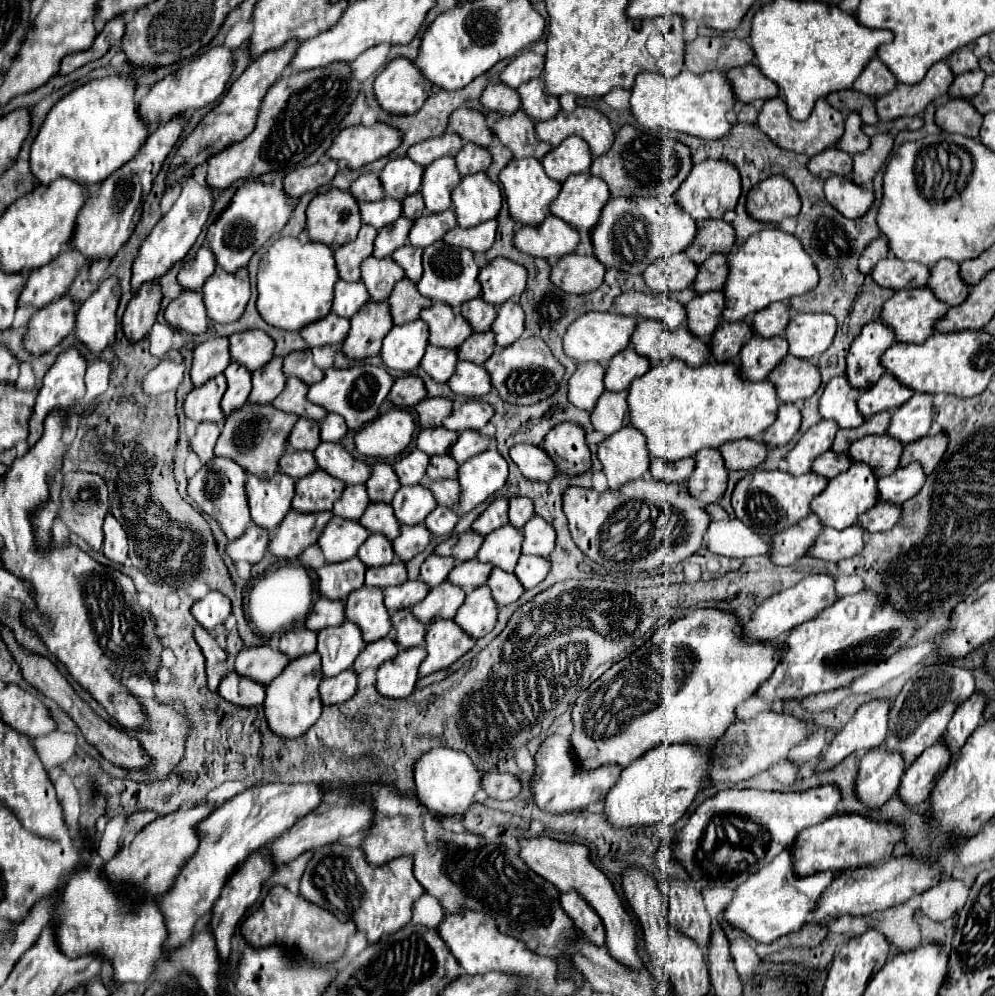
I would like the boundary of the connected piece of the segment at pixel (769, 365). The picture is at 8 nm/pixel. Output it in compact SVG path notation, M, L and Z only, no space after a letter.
M753 335L739 353L739 377L745 381L763 381L785 355L787 341L783 337L761 339Z

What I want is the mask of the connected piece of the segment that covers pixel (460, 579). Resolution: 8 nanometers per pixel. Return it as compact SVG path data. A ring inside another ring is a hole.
M471 559L471 561L455 565L453 571L449 573L447 581L461 587L465 593L471 593L479 585L487 583L489 573L491 573L491 565L483 565L483 563L475 561L475 559Z

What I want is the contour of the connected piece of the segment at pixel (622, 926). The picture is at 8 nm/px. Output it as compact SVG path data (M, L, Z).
M537 837L537 839L519 839L521 847L521 857L523 861L539 873L543 879L551 881L559 891L577 891L593 909L599 913L603 927L605 927L605 945L611 953L611 957L623 961L623 965L631 965L633 969L643 969L643 961L637 955L637 939L635 939L635 925L617 897L611 881L589 861L589 851L587 847L579 843L561 843L553 841L547 837Z

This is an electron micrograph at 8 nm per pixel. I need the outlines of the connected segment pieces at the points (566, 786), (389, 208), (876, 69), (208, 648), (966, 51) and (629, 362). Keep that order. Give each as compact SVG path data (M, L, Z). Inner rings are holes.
M551 735L547 737L541 747L537 749L535 755L535 773L531 777L531 793L533 801L539 809L561 815L569 811L581 811L593 801L601 801L603 793L611 789L615 783L615 777L619 777L621 769L615 769L615 765L605 765L603 769L595 769L591 773L579 773L579 767L575 765L573 753L571 753L571 743L567 737Z
M385 197L375 203L359 203L359 213L363 223L375 229L383 229L401 217L401 201Z
M873 57L863 69L863 73L857 77L857 81L853 83L853 89L867 97L879 99L885 93L889 93L895 85L897 79L891 75L891 71L877 57Z
M195 627L193 633L199 649L203 651L205 657L205 669L207 669L207 687L211 691L217 689L219 681L223 679L223 673L227 673L227 653L217 645L215 637L211 633L207 633L203 627Z
M961 47L949 57L949 67L953 75L961 75L965 71L975 71L979 67L979 59L973 55L971 47Z
M631 347L627 351L621 351L617 353L607 369L605 369L605 377L603 377L603 383L605 383L605 389L607 391L625 391L631 381L639 375L643 375L647 369L649 369L649 361L645 357L639 357L635 353L631 353Z

